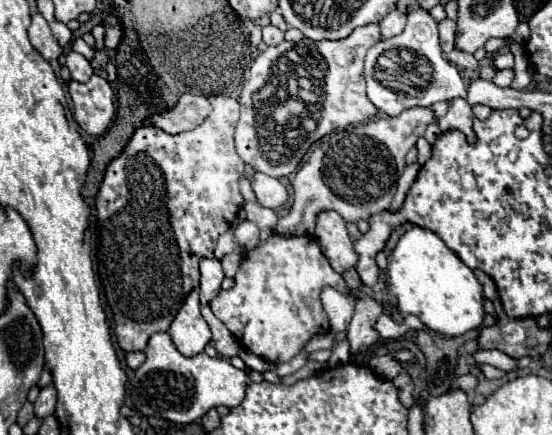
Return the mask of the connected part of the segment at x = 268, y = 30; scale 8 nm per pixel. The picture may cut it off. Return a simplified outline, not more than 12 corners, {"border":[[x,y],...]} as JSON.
{"border":[[264,26],[264,42],[268,46],[280,44],[284,32],[280,28]]}

